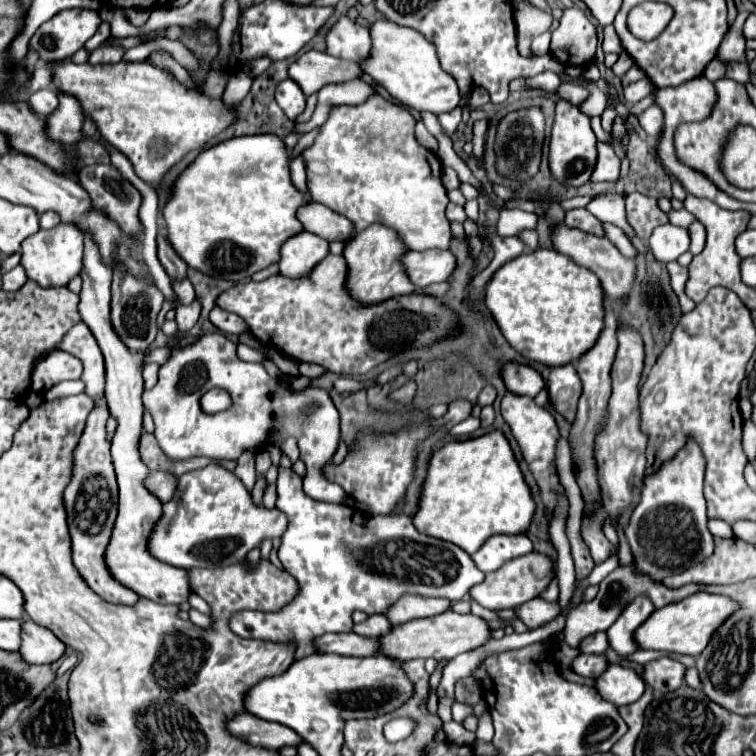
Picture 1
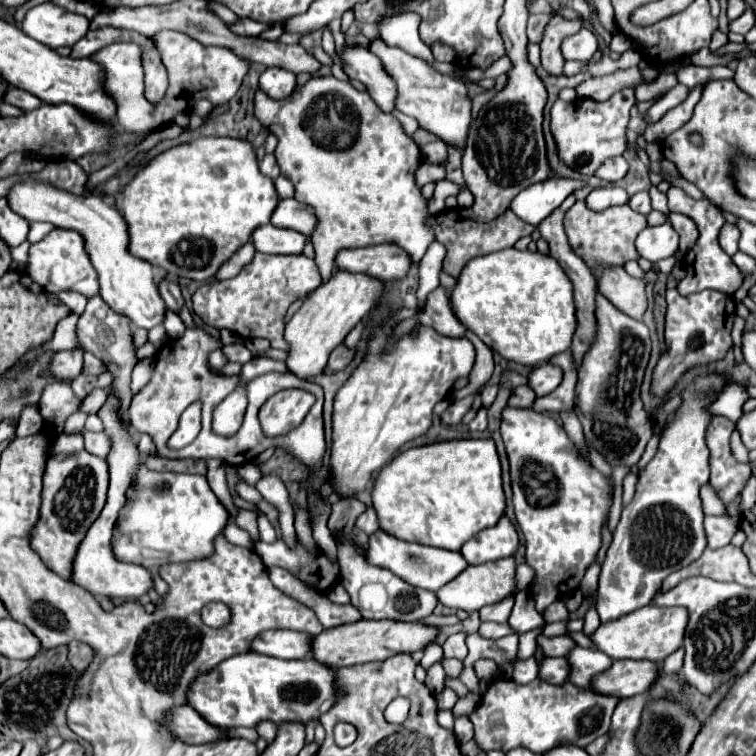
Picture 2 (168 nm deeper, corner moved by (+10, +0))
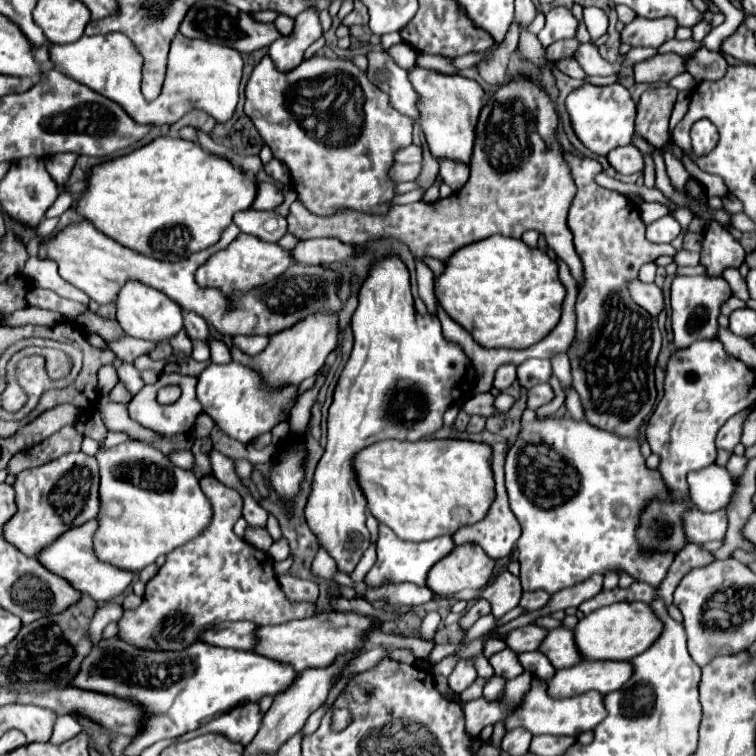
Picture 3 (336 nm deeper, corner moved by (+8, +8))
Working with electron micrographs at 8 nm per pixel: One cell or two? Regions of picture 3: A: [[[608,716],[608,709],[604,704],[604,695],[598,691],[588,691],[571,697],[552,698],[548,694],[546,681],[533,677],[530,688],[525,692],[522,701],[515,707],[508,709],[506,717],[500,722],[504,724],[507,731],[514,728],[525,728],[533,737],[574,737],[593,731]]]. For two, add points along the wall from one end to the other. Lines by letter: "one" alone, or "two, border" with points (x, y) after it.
A: one

